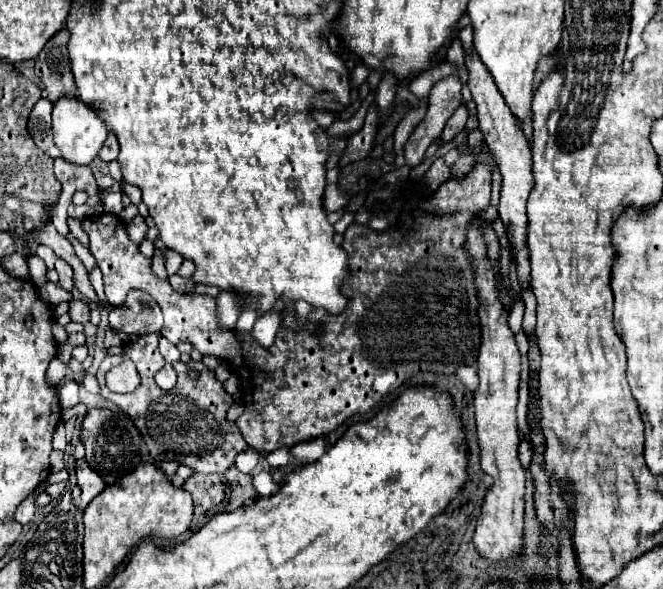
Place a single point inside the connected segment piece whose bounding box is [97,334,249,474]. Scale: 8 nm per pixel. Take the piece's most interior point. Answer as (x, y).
(189, 423)

